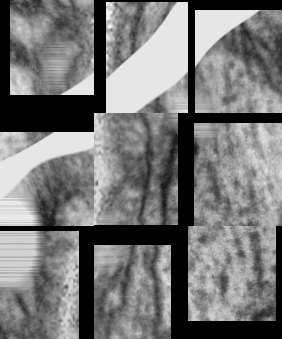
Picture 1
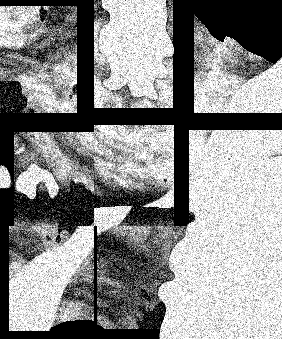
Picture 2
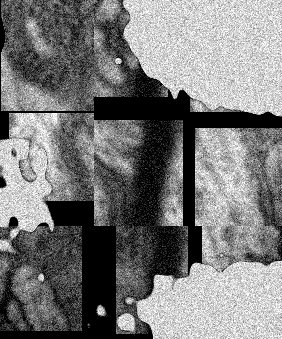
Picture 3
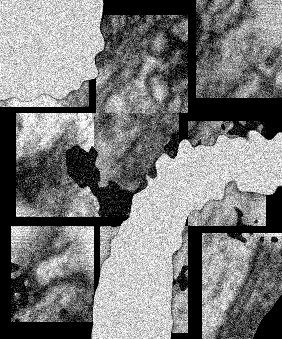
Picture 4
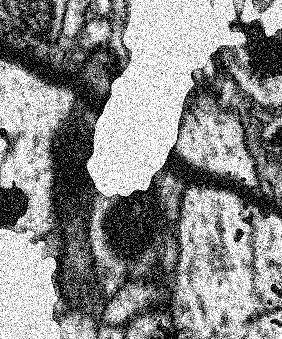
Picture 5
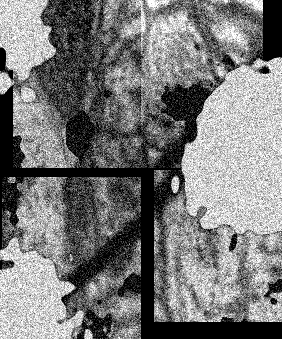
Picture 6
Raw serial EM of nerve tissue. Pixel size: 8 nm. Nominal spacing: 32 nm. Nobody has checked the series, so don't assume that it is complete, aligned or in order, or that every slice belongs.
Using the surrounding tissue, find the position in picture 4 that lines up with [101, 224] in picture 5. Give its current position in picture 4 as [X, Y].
[83, 200]

